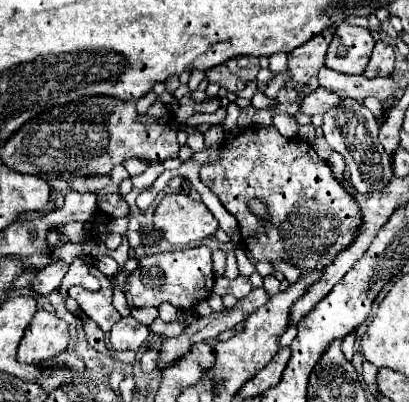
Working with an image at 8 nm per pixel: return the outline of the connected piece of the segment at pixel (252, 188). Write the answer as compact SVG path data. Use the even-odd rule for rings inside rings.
M250 126L244 128L238 136L238 148L226 146L220 158L212 164L200 168L200 180L220 198L222 206L238 220L240 236L246 244L246 250L264 262L288 262L302 272L322 270L334 262L334 258L346 250L362 224L360 208L352 194L348 194L342 184L336 182L326 160L322 160L312 144L304 140L284 138L276 126ZM260 198L268 206L268 220L260 220L248 206L250 200Z

